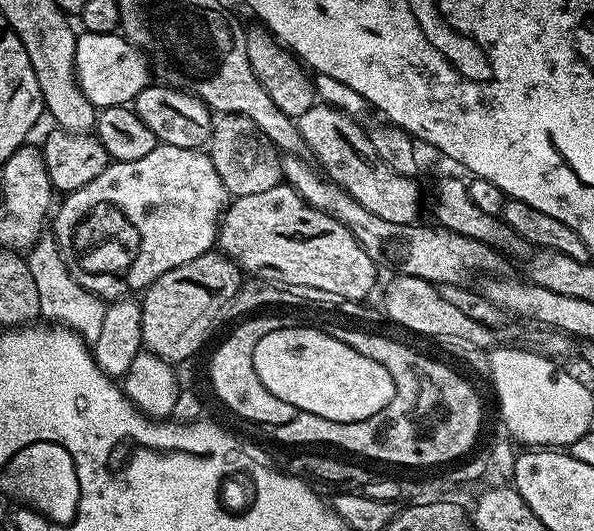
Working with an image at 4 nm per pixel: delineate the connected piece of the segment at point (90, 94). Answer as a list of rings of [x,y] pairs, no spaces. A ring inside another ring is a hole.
[[[120,32],[112,34],[78,33],[77,43],[75,44],[75,72],[83,96],[92,106],[98,108],[102,106],[128,106],[134,98],[139,96],[139,92],[143,92],[143,88],[150,85],[151,82],[151,66],[146,55]]]

